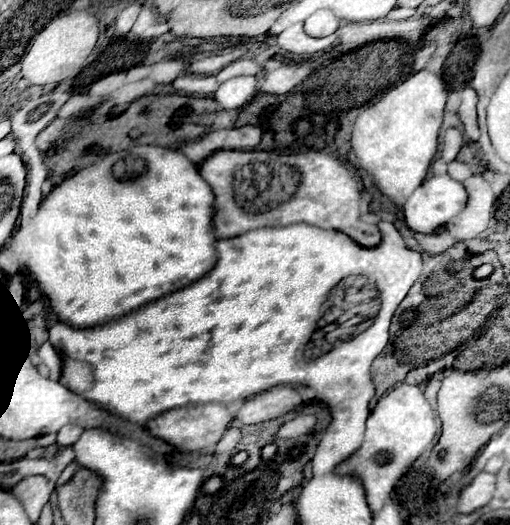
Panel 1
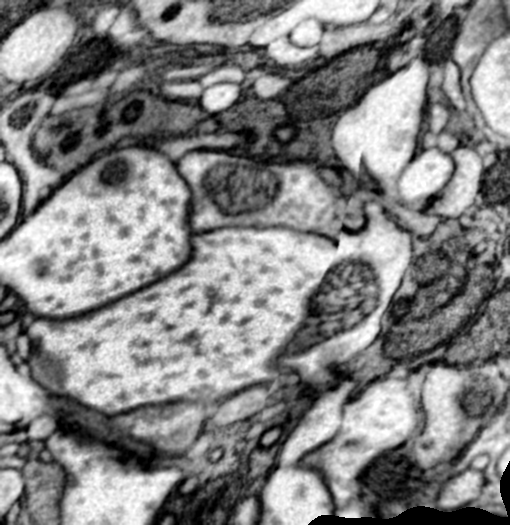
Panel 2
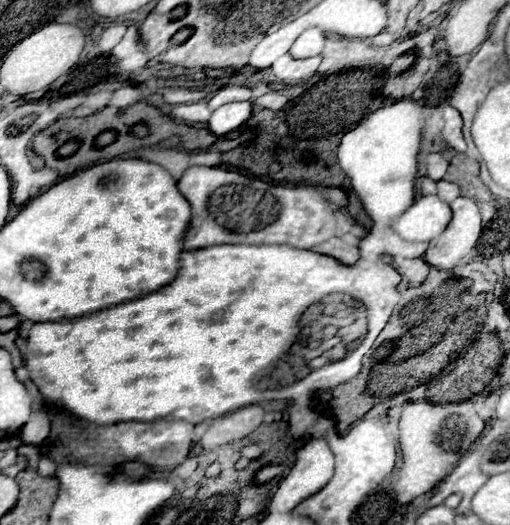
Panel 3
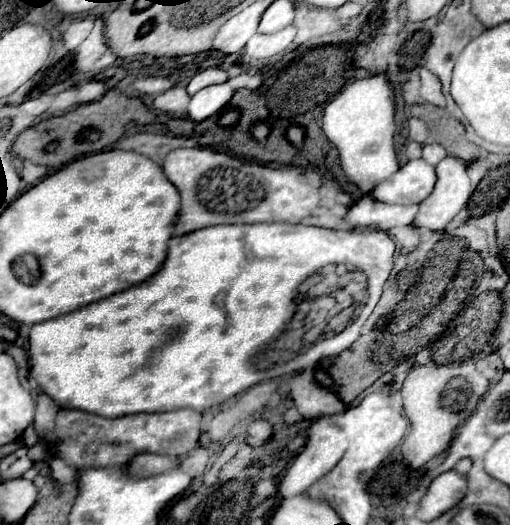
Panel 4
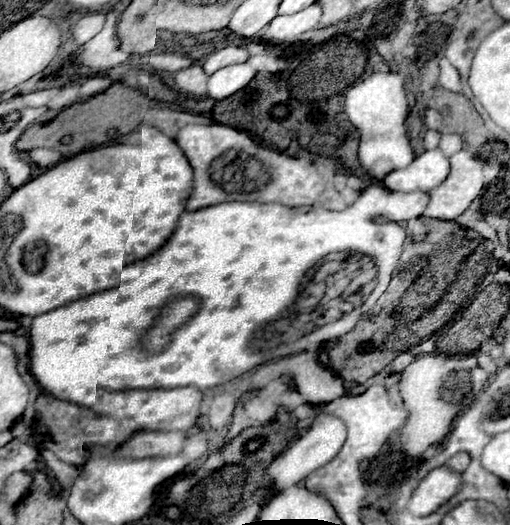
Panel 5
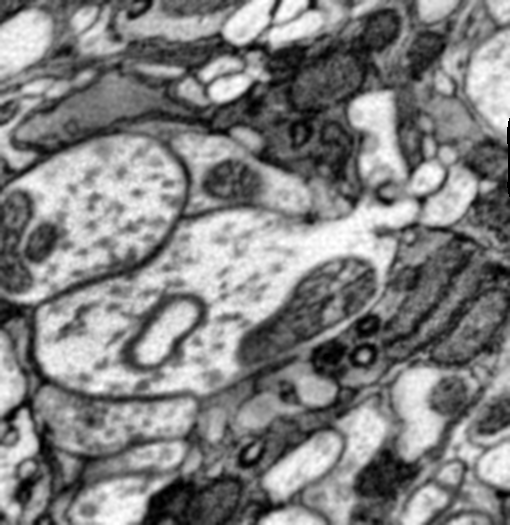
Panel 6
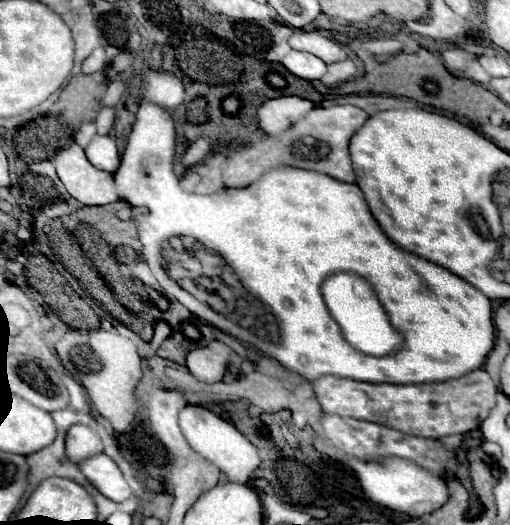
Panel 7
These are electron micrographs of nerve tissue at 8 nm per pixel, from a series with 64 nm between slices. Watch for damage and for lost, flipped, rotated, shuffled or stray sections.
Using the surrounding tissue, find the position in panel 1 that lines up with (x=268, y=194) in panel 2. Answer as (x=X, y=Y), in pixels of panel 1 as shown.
(x=290, y=188)

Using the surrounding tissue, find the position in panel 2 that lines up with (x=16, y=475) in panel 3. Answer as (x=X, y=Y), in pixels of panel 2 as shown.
(x=24, y=467)

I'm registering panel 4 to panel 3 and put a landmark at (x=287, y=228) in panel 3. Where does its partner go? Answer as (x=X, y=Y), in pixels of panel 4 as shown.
(x=277, y=207)

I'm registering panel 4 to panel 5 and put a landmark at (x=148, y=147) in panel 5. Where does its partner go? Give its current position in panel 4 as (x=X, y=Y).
(x=131, y=170)

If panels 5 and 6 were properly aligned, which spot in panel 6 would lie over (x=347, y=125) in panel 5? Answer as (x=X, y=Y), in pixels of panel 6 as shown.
(x=344, y=135)

